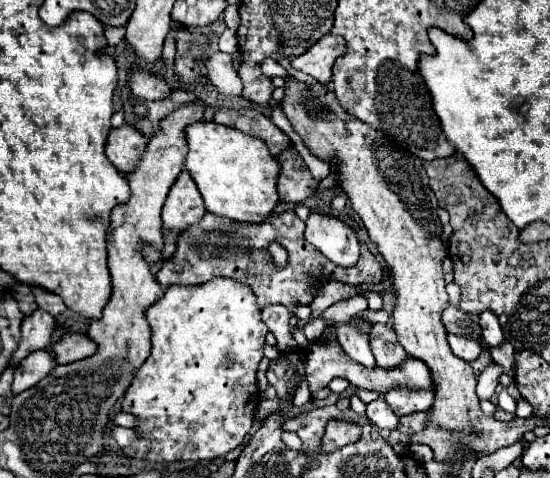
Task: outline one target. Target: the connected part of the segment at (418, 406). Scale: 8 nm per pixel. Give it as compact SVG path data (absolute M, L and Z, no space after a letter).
M393 389L385 393L385 401L389 409L397 415L409 415L415 411L429 411L431 403L435 401L435 395L429 391L409 391L409 389Z

